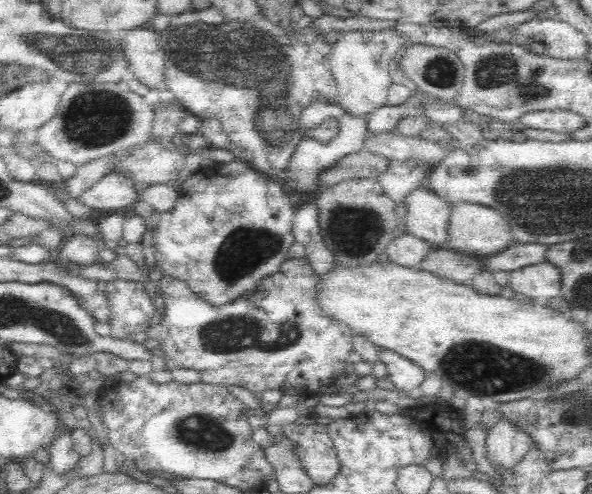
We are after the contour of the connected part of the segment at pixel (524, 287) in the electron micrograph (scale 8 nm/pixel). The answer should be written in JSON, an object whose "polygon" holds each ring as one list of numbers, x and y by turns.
{"polygon":[[538,263,510,272,507,281,516,298,530,298,533,302,546,302,560,297,560,273,550,263]]}

